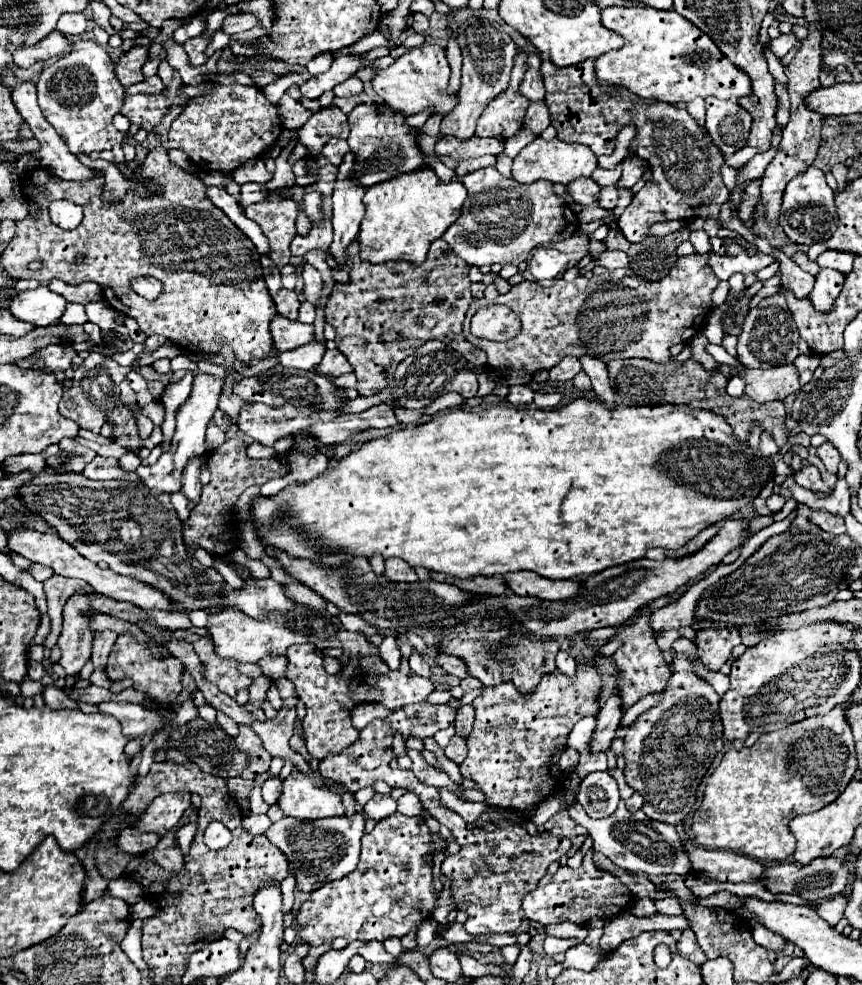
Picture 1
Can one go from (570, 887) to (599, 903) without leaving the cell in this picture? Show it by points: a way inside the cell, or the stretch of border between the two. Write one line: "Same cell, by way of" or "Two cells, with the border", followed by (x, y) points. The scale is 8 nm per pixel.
Same cell, by way of (589, 888)

